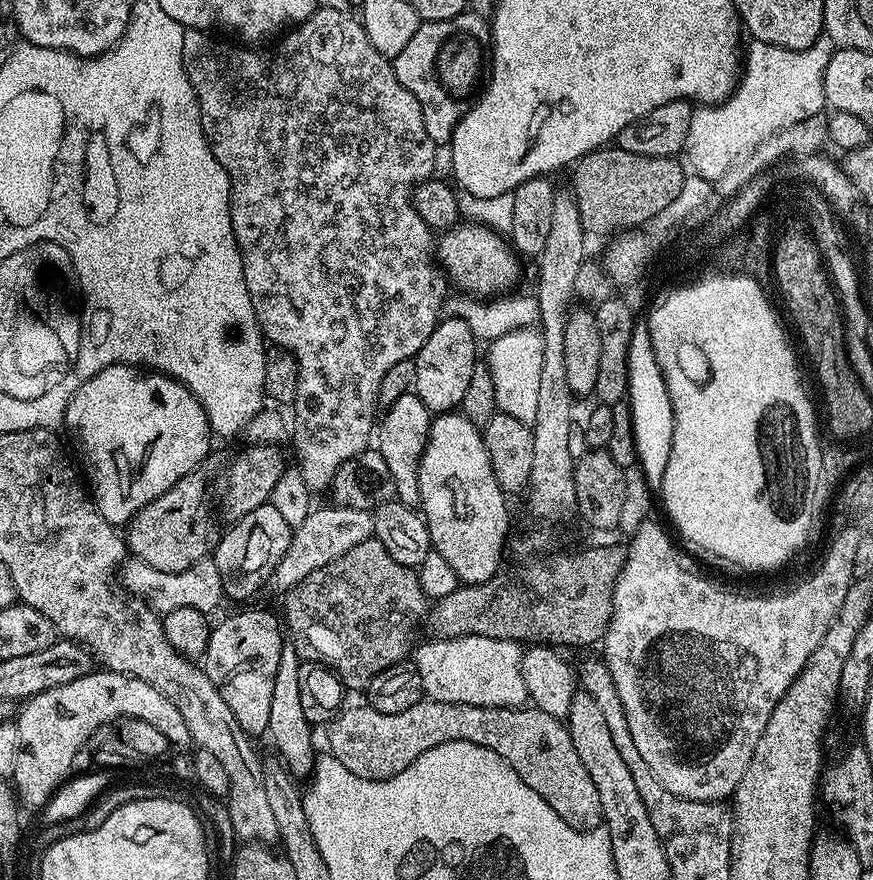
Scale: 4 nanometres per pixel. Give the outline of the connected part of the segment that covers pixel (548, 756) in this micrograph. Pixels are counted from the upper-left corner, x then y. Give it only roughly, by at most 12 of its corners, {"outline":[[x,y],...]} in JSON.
{"outline":[[535,706],[345,707],[327,751],[385,780],[442,742],[494,750],[572,828],[601,827],[564,720]]}

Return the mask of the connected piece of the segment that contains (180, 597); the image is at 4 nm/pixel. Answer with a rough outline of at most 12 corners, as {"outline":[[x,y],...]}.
{"outline":[[128,558],[118,584],[157,614],[190,606],[212,614],[225,599],[212,558],[163,573]]}

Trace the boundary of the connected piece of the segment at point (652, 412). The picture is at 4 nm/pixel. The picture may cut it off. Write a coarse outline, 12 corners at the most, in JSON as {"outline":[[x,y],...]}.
{"outline":[[638,320],[627,358],[638,466],[658,490],[673,449],[673,408]]}

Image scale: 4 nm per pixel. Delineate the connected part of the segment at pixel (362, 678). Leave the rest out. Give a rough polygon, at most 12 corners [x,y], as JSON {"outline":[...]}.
{"outline":[[375,537],[282,620],[348,690],[409,659],[430,607]]}

